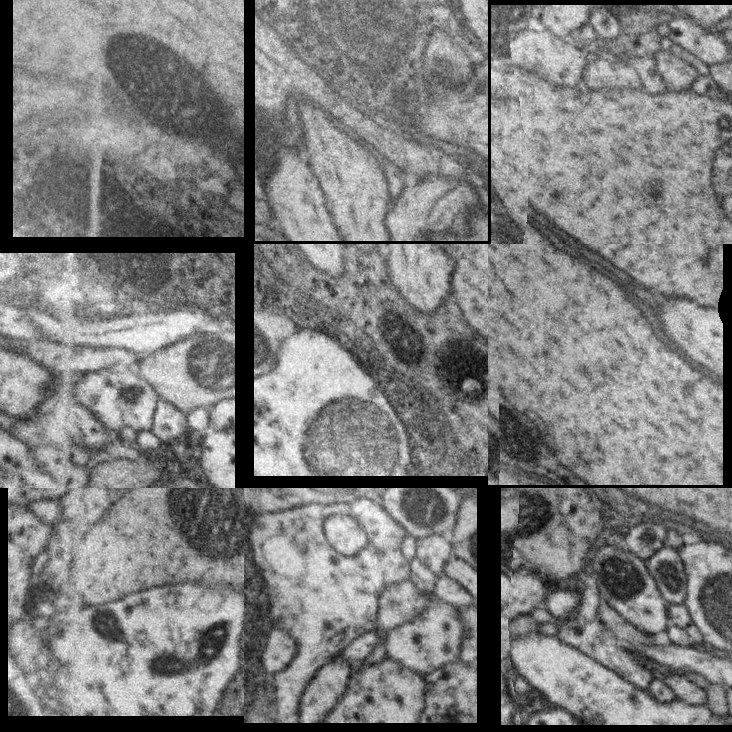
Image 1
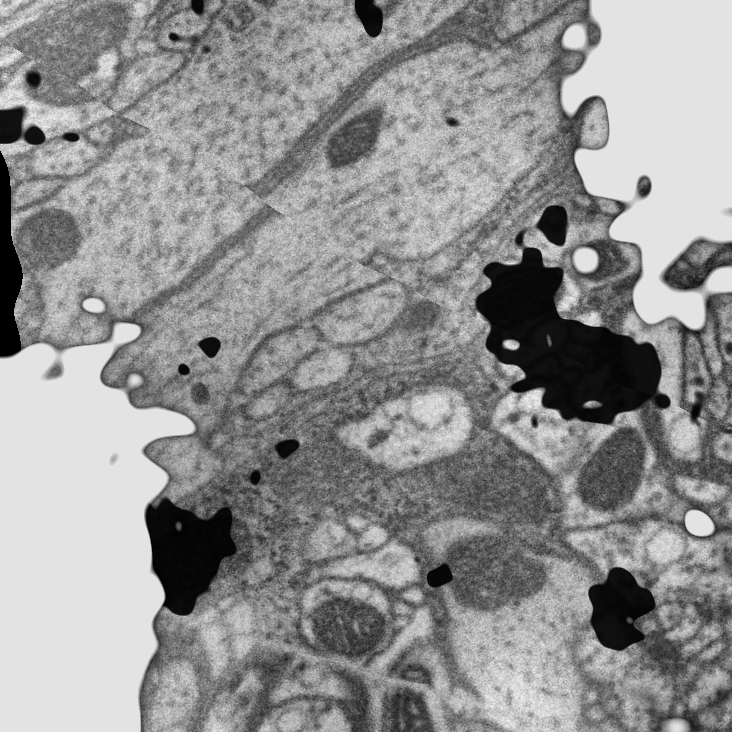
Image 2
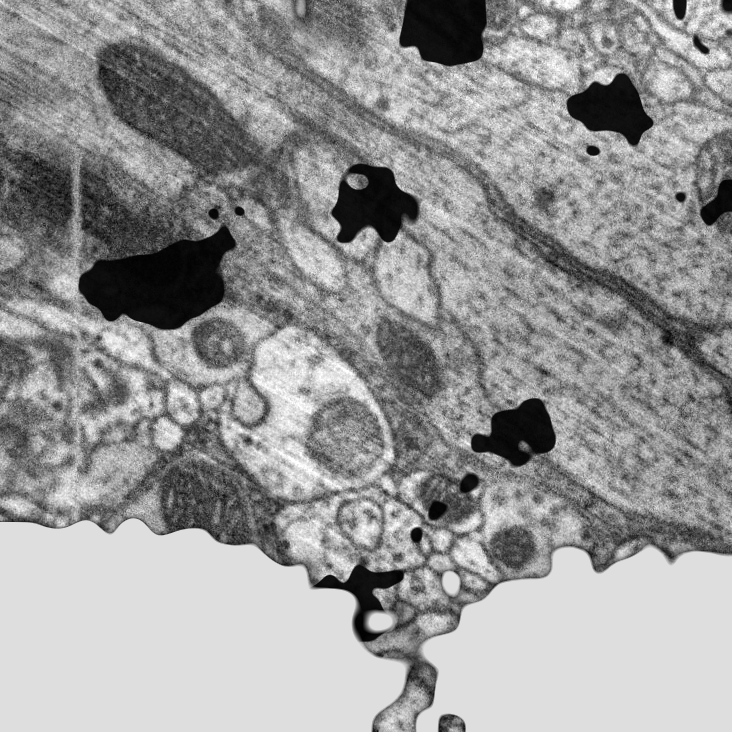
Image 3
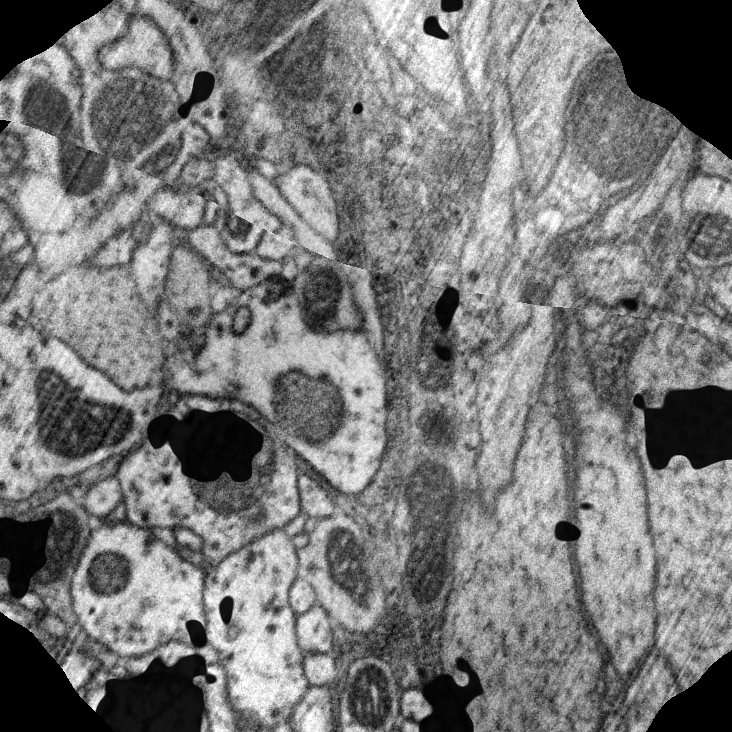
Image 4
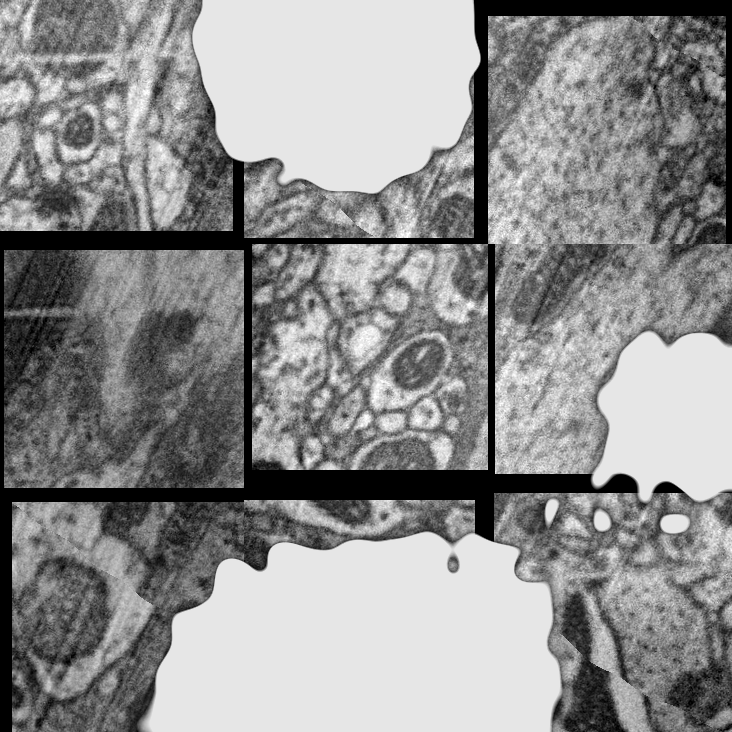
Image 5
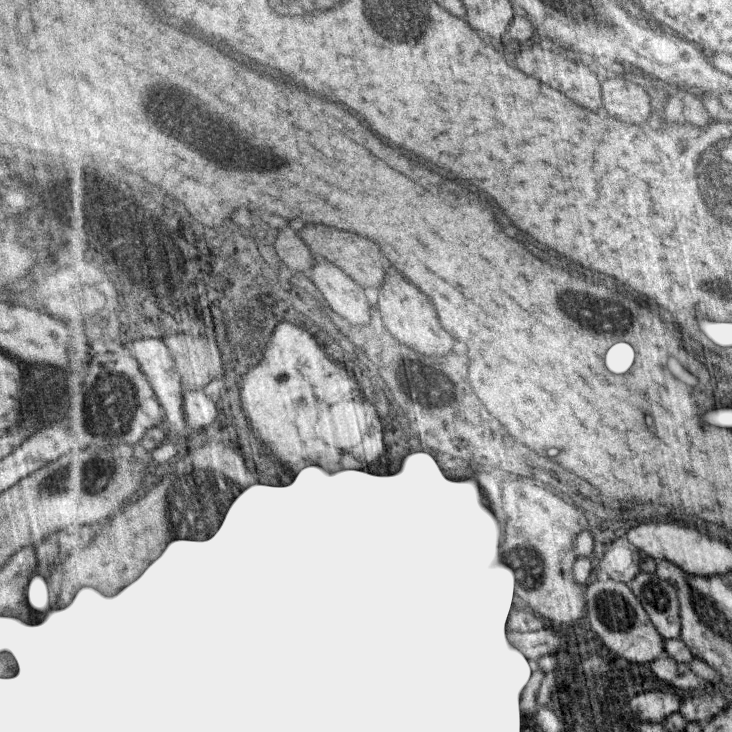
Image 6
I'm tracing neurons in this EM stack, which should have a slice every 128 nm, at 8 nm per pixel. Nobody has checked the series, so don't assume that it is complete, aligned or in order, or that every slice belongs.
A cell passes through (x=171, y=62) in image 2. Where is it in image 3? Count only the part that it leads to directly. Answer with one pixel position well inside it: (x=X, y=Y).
(x=547, y=66)

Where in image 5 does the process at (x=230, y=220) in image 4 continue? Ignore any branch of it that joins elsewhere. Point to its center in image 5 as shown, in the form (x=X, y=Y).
(x=78, y=137)

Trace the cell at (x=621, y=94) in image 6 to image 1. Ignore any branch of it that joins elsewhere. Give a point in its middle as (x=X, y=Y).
(x=600, y=74)

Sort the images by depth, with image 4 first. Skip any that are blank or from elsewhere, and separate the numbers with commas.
4, 5, 1, 3, 6, 2

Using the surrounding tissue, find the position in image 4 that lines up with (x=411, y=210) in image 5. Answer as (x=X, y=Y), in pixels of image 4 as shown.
(x=659, y=251)

